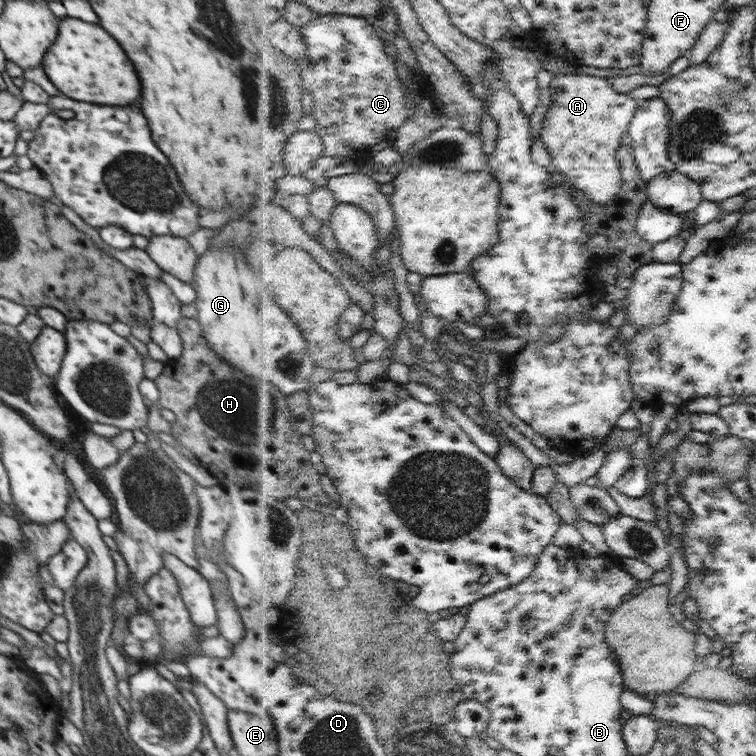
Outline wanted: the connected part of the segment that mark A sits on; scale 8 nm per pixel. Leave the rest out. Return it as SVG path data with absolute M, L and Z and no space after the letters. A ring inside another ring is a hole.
M584 74L556 75L550 84L552 102L546 114L544 128L541 132L544 143L550 148L554 157L554 168L566 176L566 180L577 189L582 190L591 200L608 208L625 186L622 172L621 148L625 146L633 120L637 118L640 101L629 93L620 93L610 80Z

